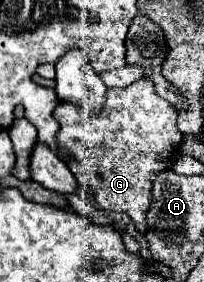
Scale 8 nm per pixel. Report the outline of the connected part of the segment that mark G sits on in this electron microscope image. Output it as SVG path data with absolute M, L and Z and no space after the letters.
M144 77L138 83L132 83L126 89L108 89L106 103L98 113L86 113L80 105L60 101L54 109L54 119L60 123L60 129L56 133L56 145L70 155L68 167L76 175L78 183L94 195L96 205L102 211L124 211L134 221L136 229L141 234L146 232L146 213L152 199L152 185L156 179L156 173L166 171L166 159L178 157L178 149L182 143L182 133L178 131L178 113L172 103L158 97L154 89L154 81Z

